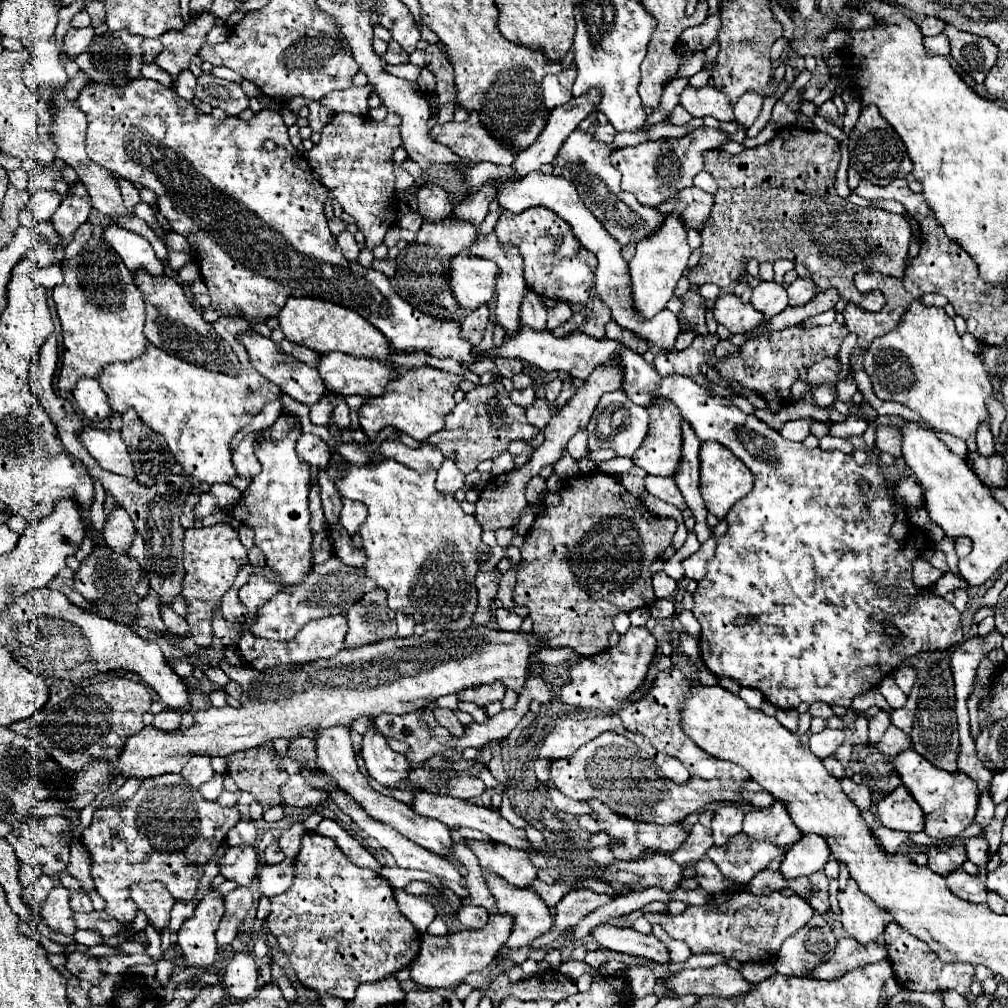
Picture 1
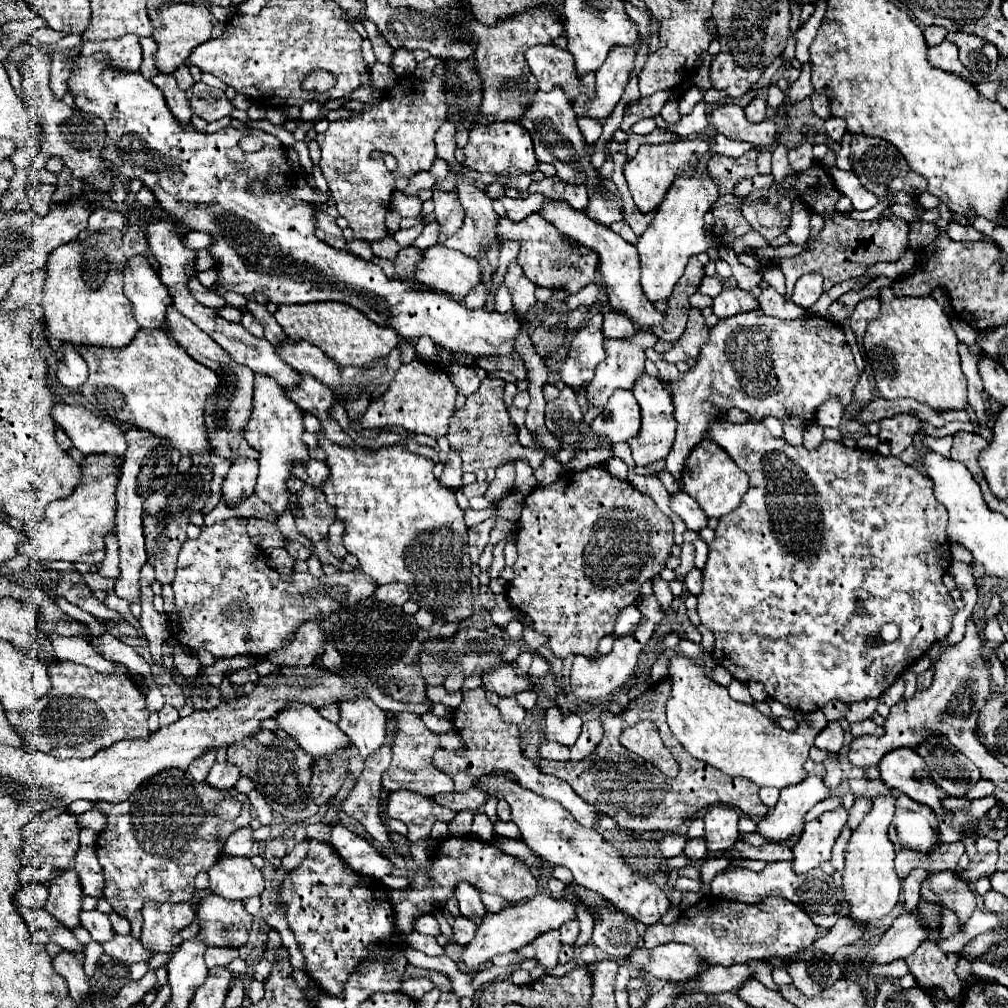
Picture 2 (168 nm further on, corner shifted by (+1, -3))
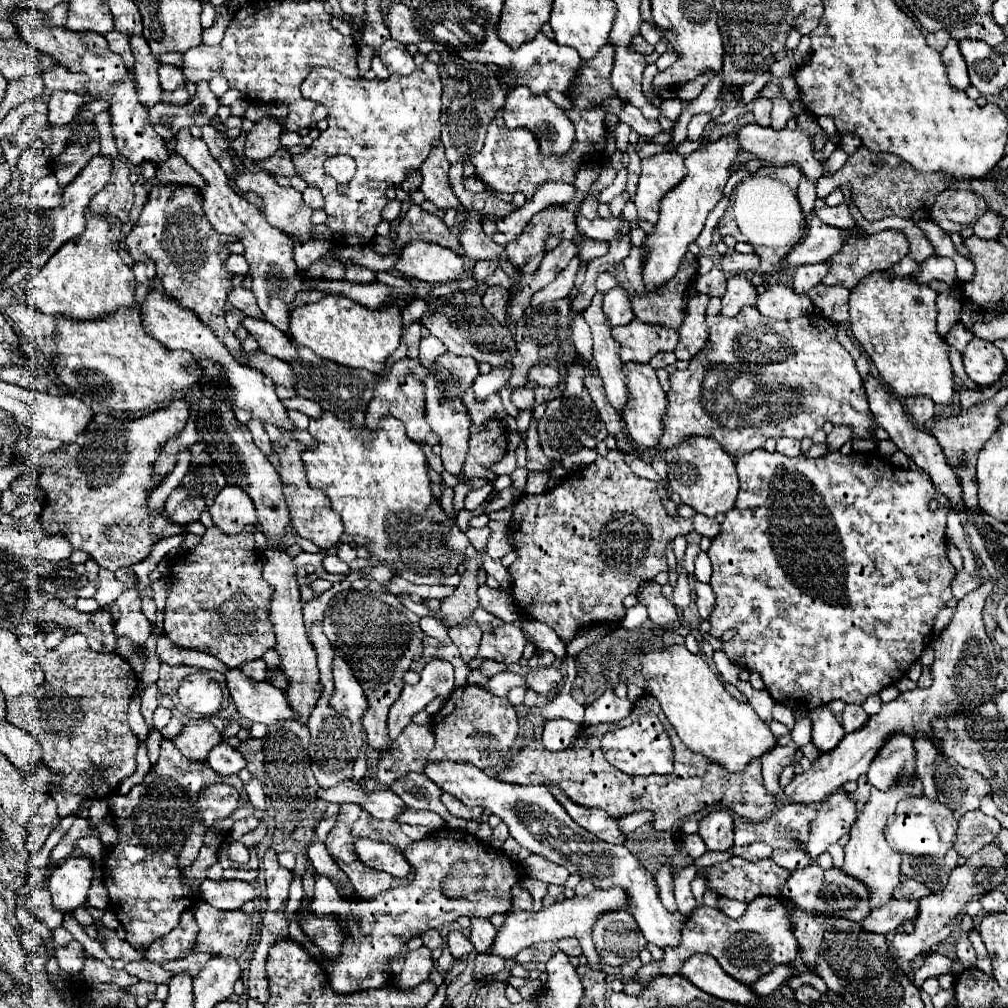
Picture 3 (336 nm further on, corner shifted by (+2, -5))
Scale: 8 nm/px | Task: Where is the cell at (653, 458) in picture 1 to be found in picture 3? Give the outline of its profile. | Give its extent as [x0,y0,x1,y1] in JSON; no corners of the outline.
[622,361,668,451]

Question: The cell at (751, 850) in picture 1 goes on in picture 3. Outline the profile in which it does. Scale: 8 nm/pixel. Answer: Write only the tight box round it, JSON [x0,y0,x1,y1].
[772,849,814,869]

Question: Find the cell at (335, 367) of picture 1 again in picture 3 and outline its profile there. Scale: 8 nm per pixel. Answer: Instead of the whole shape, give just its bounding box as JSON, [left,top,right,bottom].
[242,317,296,361]

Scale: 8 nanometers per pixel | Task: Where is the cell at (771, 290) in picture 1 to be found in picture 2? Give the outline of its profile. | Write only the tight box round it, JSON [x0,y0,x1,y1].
[757,287,805,319]

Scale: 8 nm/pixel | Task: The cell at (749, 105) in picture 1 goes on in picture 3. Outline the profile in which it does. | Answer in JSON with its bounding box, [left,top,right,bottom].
[752,97,772,127]

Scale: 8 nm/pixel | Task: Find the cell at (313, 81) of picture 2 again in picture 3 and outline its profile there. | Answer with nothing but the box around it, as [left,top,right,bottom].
[292,61,442,245]

